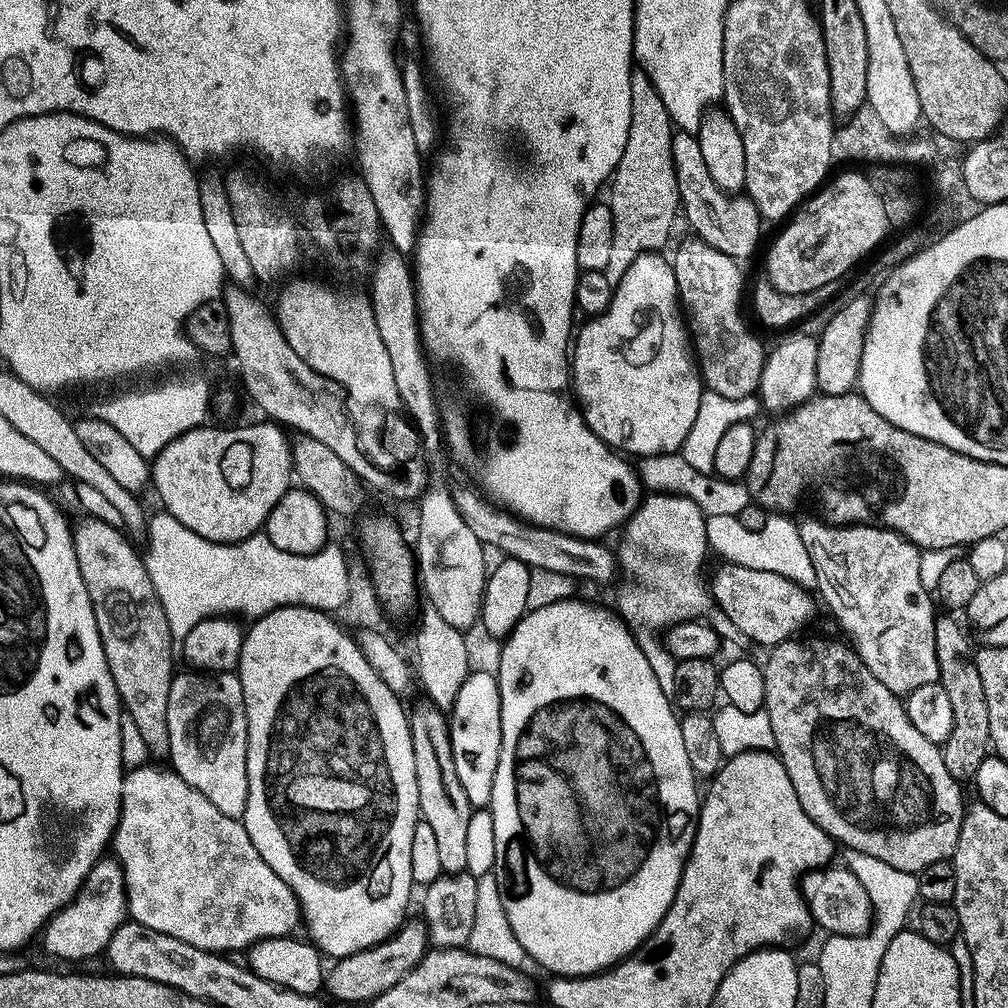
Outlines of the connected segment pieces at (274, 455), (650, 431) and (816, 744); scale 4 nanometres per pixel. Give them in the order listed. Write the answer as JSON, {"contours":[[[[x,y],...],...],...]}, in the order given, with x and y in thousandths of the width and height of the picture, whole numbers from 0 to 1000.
{"contours":[[[[270,419],[262,420],[250,421],[247,425],[203,423],[167,440],[150,461],[150,479],[165,508],[209,539],[236,540],[255,531],[292,480],[290,440],[282,434],[283,426]]],[[[644,252],[634,254],[631,257],[629,264],[625,264],[625,268],[621,268],[617,280],[608,289],[604,306],[595,313],[584,316],[582,318],[584,321],[576,329],[574,326],[573,332],[569,337],[569,342],[571,341],[571,354],[568,357],[566,354],[565,357],[565,373],[566,376],[567,373],[571,376],[572,394],[570,393],[570,396],[573,398],[574,408],[577,410],[578,417],[582,419],[584,427],[608,446],[631,444],[632,453],[635,454],[658,452],[659,449],[671,450],[676,447],[682,433],[685,431],[685,427],[688,425],[688,419],[691,418],[692,407],[696,403],[697,393],[700,388],[700,382],[692,372],[691,362],[685,352],[685,329],[681,324],[680,318],[677,316],[677,303],[673,280],[671,279],[671,269],[668,268],[666,261],[662,257],[658,258],[659,256],[655,252]]],[[[787,633],[765,644],[764,657],[758,662],[758,705],[764,708],[764,720],[768,720],[769,745],[780,760],[780,768],[784,768],[784,776],[788,776],[788,788],[792,788],[796,804],[800,804],[802,811],[830,838],[838,837],[838,842],[871,851],[871,855],[879,855],[879,859],[887,859],[887,863],[911,867],[919,863],[919,859],[927,859],[927,855],[943,854],[948,847],[950,831],[954,827],[958,793],[956,794],[956,788],[952,784],[953,779],[946,772],[942,772],[942,764],[938,764],[934,739],[923,736],[923,732],[917,731],[911,725],[911,720],[903,716],[900,701],[895,697],[894,691],[879,685],[879,681],[875,681],[875,677],[871,677],[871,673],[863,669],[848,643],[839,639],[828,639],[825,635],[802,635],[799,639],[793,639],[794,637]]]]}

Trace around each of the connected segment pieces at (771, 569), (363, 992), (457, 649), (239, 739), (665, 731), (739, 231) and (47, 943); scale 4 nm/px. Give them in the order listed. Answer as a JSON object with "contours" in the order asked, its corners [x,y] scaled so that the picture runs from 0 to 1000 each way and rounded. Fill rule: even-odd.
{"contours":[[[[766,510],[761,513],[758,524],[749,528],[737,520],[738,516],[731,513],[701,514],[700,530],[702,542],[707,549],[715,552],[715,557],[740,562],[744,565],[772,569],[784,577],[803,585],[810,583],[810,566],[808,558],[804,558],[804,546],[800,546],[800,538],[796,538],[794,525],[778,510]]],[[[404,914],[389,932],[375,939],[367,940],[351,948],[334,953],[324,965],[322,981],[343,996],[367,996],[370,992],[389,982],[391,978],[406,968],[422,951],[427,943],[425,920],[421,914]]],[[[422,598],[418,602],[418,609],[417,625],[413,633],[415,675],[416,678],[418,675],[426,690],[424,693],[438,706],[444,708],[452,699],[454,688],[457,688],[458,681],[461,680],[468,668],[466,645],[461,635],[463,632],[461,628],[439,616],[438,609],[436,609],[431,600]]],[[[187,665],[184,671],[176,670],[169,685],[170,761],[196,788],[208,792],[220,808],[241,814],[246,799],[246,705],[242,695],[242,682],[234,667],[199,669]]],[[[568,593],[533,607],[525,606],[503,633],[500,648],[496,651],[498,748],[486,799],[492,836],[490,868],[496,875],[502,911],[506,911],[510,931],[514,931],[521,949],[549,964],[547,967],[552,970],[593,968],[638,940],[639,936],[655,922],[655,916],[673,887],[679,861],[690,834],[690,820],[694,818],[696,786],[690,783],[692,771],[686,762],[677,734],[676,711],[671,710],[668,695],[657,687],[636,637],[631,636],[627,629],[628,624],[614,610],[606,611],[599,603],[590,603],[575,593]]],[[[670,132],[667,148],[678,217],[683,217],[684,224],[690,229],[688,231],[708,244],[708,248],[731,260],[744,257],[754,246],[754,222],[756,223],[756,215],[748,199],[743,196],[727,196],[711,186],[697,159],[693,136],[688,132]]],[[[104,851],[83,872],[83,880],[75,892],[63,901],[44,922],[44,940],[56,952],[91,952],[94,948],[102,949],[114,925],[127,912],[127,884],[123,862],[119,860],[118,853]]]]}

